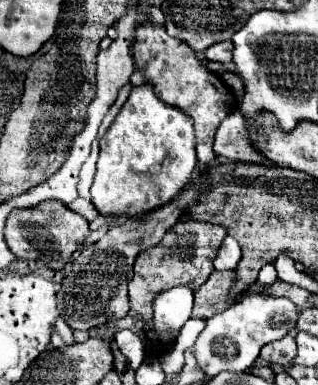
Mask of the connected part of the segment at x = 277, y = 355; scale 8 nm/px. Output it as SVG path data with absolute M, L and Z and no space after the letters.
M287 335L279 341L273 341L261 349L261 359L265 359L267 363L279 363L285 369L289 369L293 365L295 355L297 355L297 345L295 345L293 335Z

